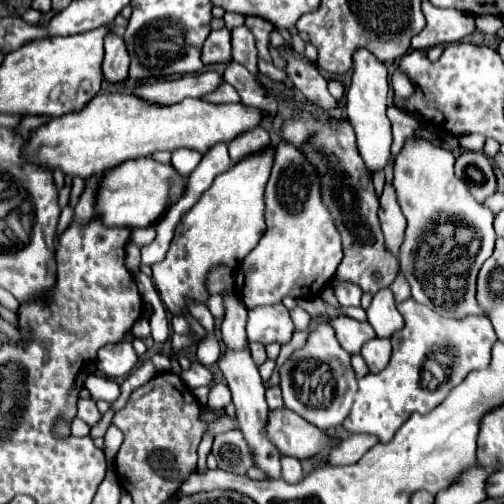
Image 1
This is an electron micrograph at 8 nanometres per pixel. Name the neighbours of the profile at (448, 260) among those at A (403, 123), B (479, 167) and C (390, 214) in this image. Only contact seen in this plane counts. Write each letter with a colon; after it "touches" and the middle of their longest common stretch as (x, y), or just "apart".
A: touches (403, 144)
B: touches (464, 183)
C: touches (403, 215)

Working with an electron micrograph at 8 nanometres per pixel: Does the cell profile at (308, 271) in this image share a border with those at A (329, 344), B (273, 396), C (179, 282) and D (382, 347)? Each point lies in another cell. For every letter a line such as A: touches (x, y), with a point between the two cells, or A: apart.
A: apart
B: apart
C: touches (264, 210)
D: apart

